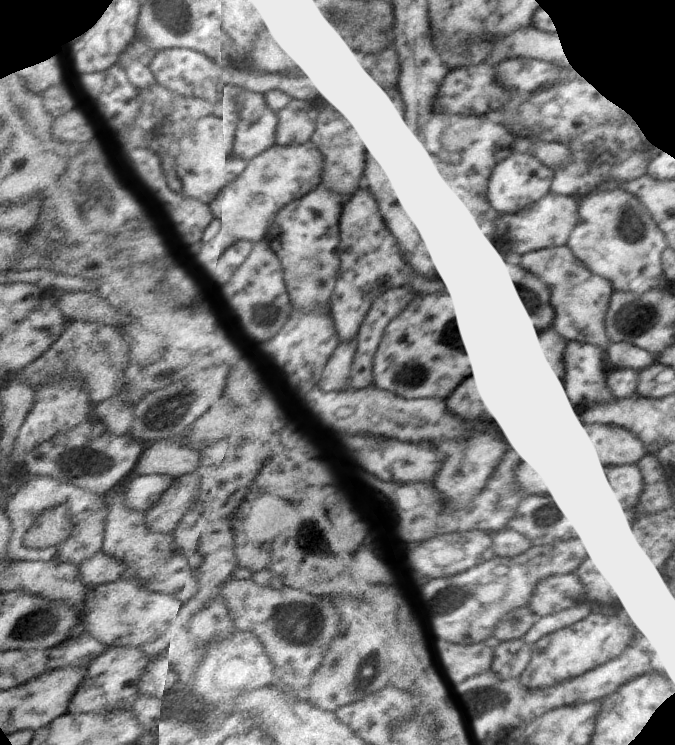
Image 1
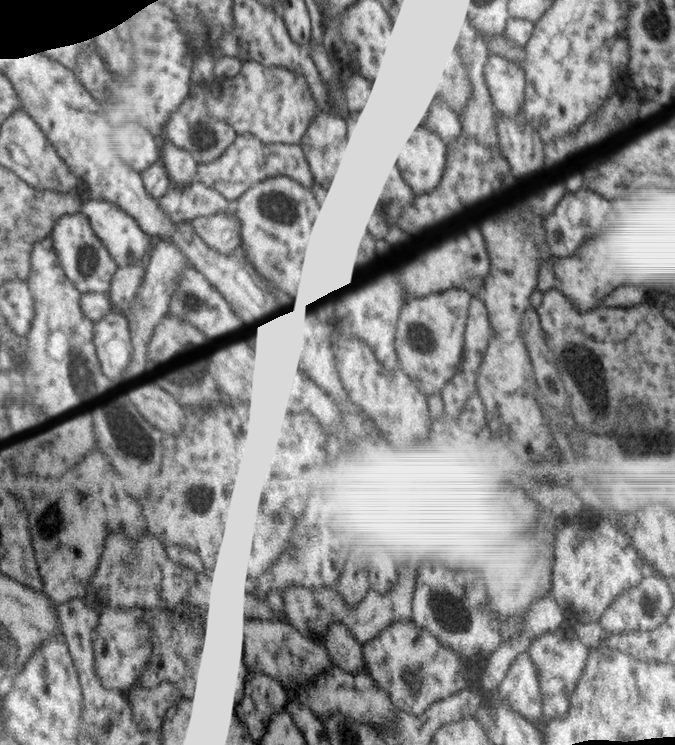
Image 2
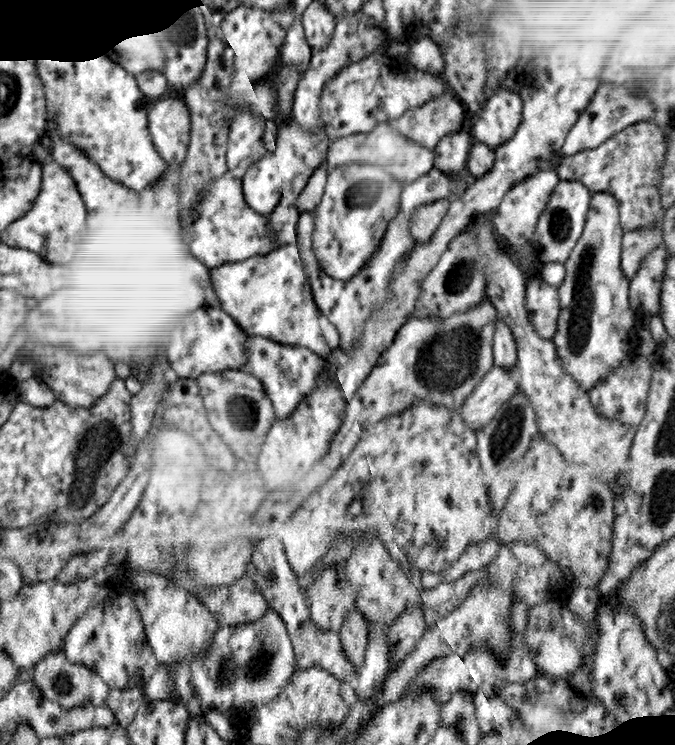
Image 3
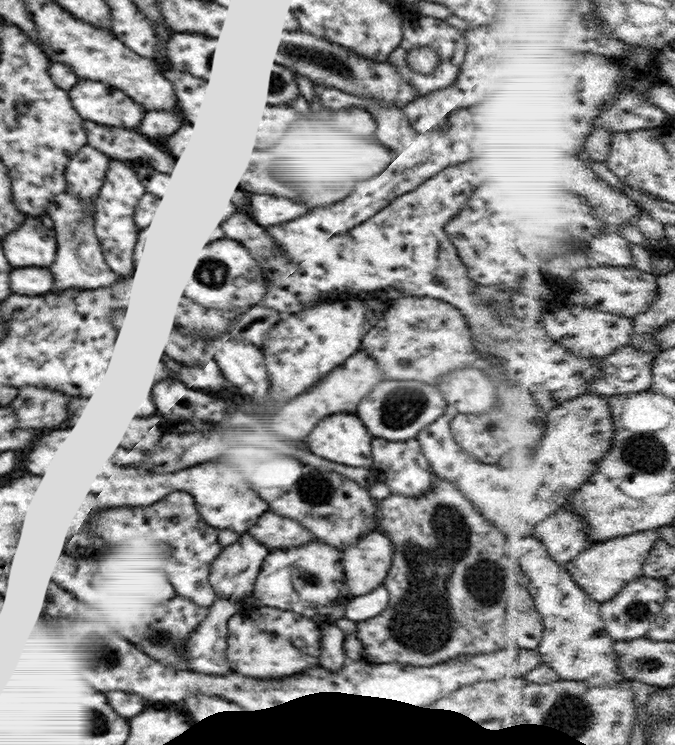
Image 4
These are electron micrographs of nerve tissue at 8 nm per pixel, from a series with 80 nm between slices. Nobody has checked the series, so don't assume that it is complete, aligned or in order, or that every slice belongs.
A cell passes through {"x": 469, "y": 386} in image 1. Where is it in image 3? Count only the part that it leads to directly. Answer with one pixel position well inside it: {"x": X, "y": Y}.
{"x": 426, "y": 221}

